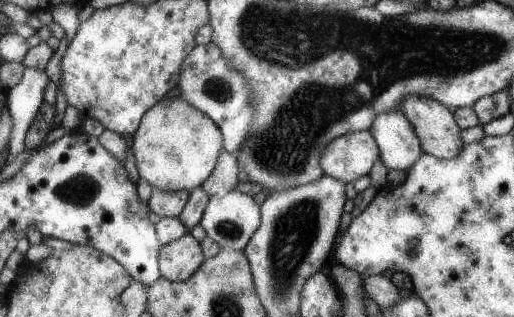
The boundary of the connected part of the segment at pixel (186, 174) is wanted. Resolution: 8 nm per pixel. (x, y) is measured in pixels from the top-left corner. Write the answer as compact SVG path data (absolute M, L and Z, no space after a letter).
M179 95L162 99L151 105L150 109L143 113L139 127L135 129L128 144L134 156L139 177L145 179L152 188L162 191L190 191L200 186L211 175L215 164L218 163L219 153L223 151L222 141L222 134L215 122Z

